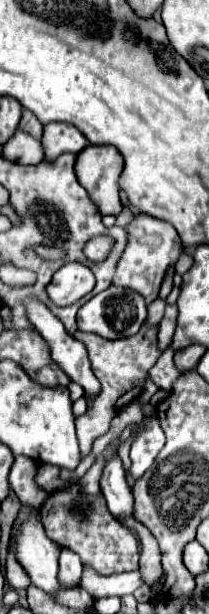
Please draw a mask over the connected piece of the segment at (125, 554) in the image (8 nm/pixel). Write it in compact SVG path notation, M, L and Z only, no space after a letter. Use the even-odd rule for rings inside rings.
M98 455L96 463L74 487L52 493L40 509L42 523L46 527L46 535L52 541L56 541L60 547L68 547L74 553L78 553L82 563L92 565L100 575L136 571L140 553L138 537L130 529L124 529L124 525L118 523L114 515L110 515L98 483L102 467L104 467L104 455Z

